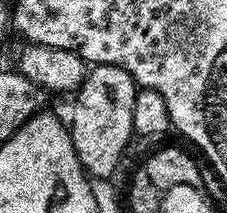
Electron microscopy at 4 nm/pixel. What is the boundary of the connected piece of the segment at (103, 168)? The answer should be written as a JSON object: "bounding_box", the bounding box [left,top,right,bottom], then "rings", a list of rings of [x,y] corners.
{"bounding_box":[70,65,138,179],"rings":[[[92,65],[86,79],[74,94],[70,132],[74,151],[84,172],[92,179],[115,178],[116,168],[124,157],[128,140],[133,140],[134,99],[138,86],[136,80],[122,67]]]}

